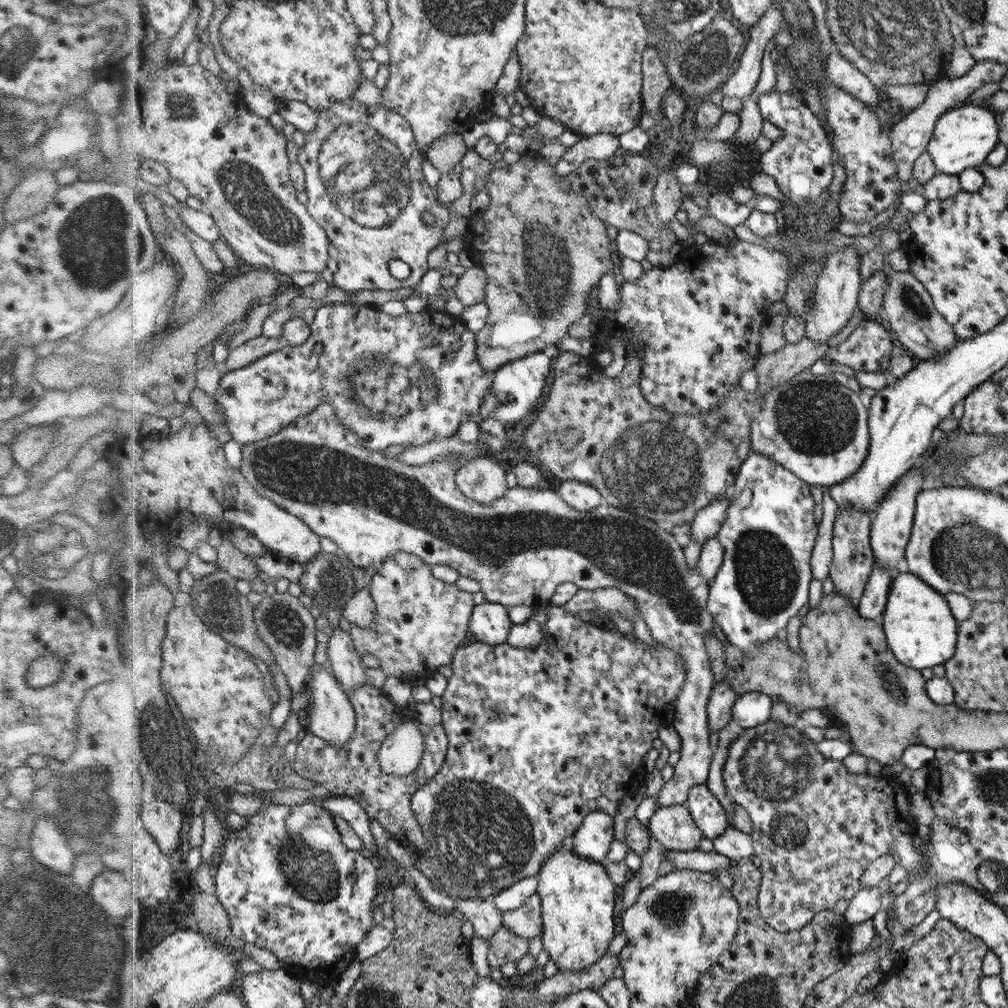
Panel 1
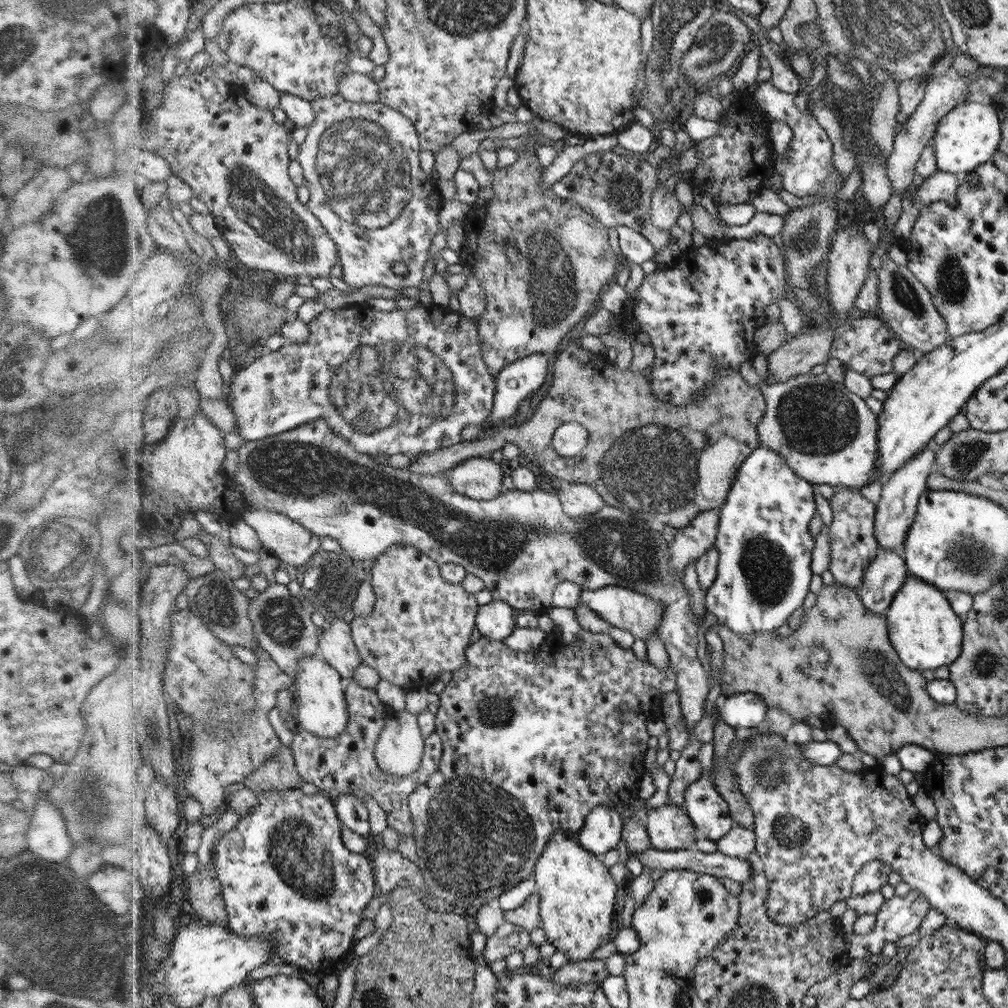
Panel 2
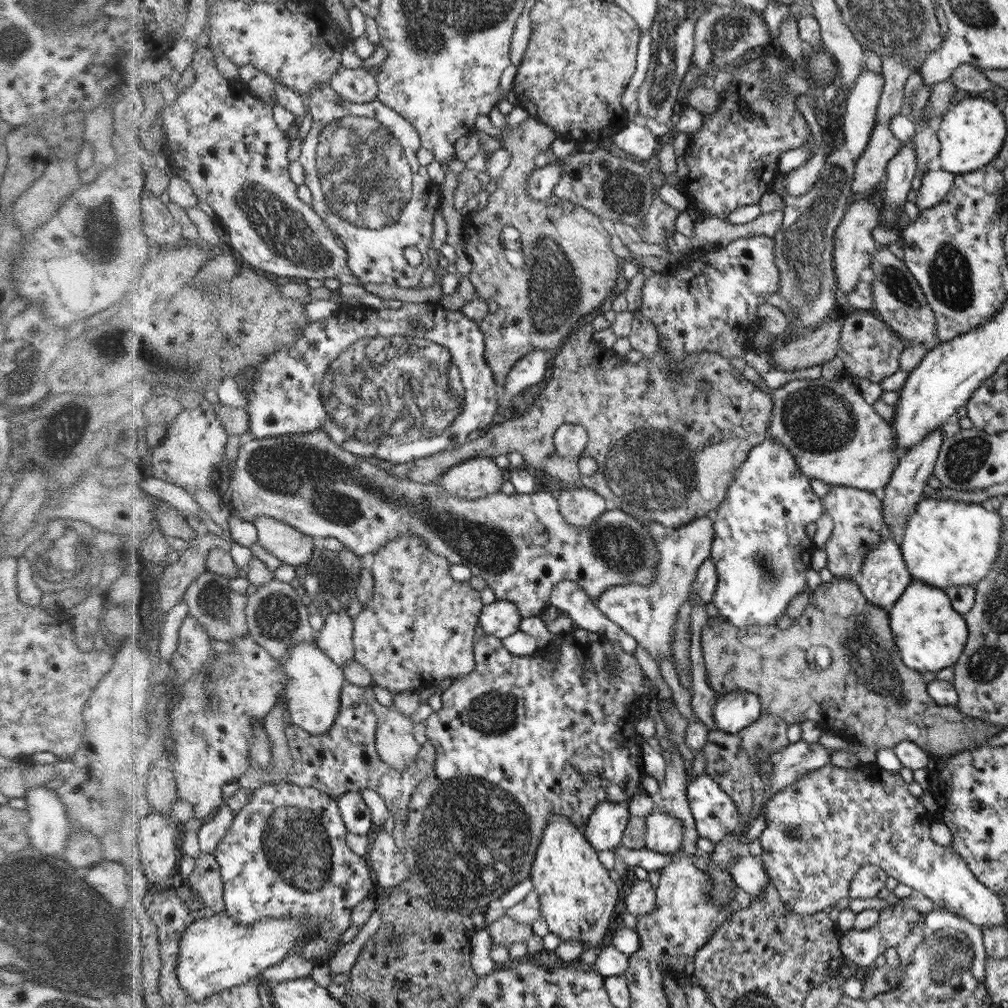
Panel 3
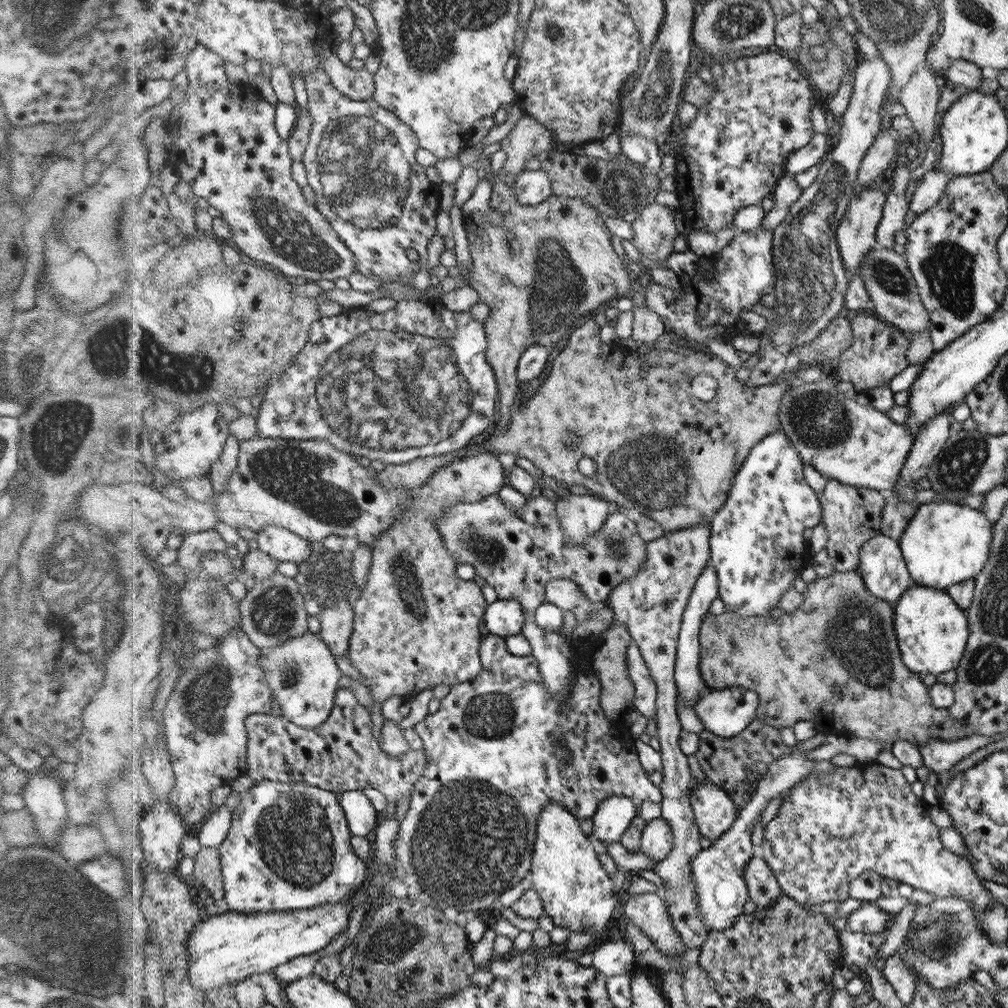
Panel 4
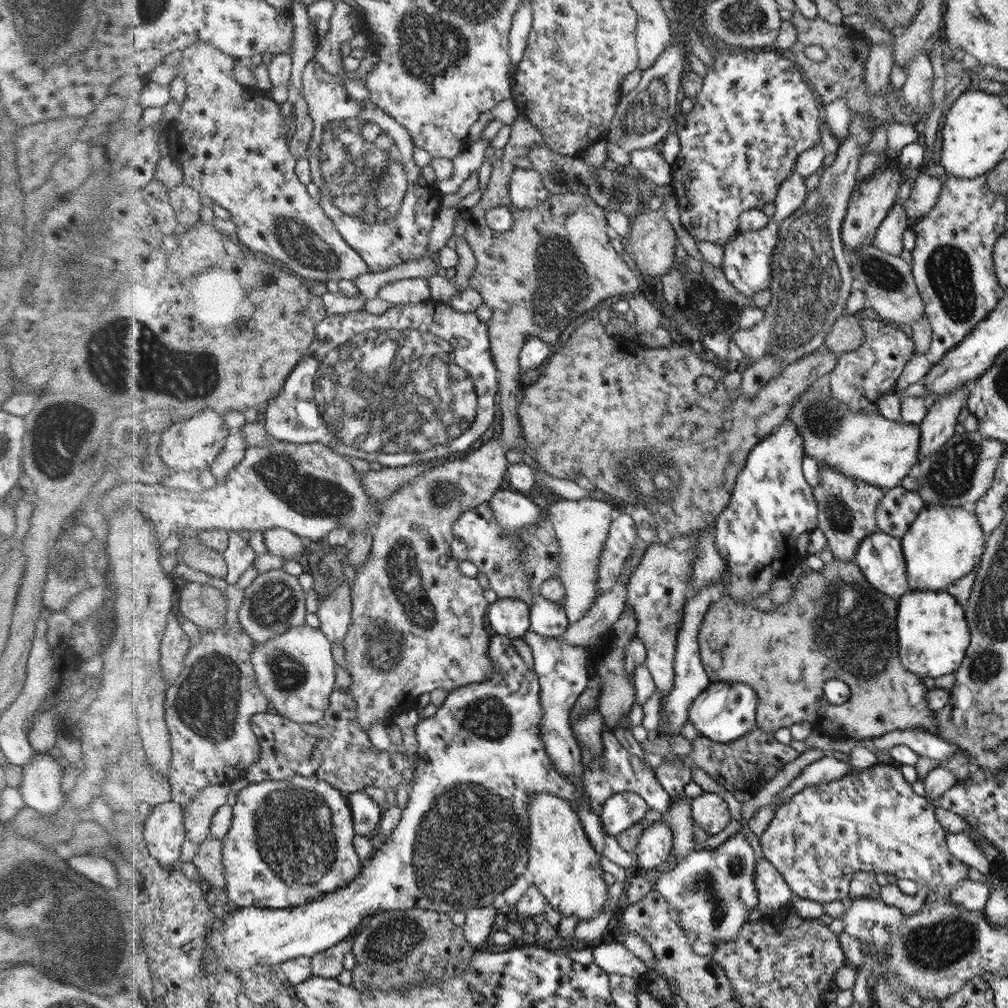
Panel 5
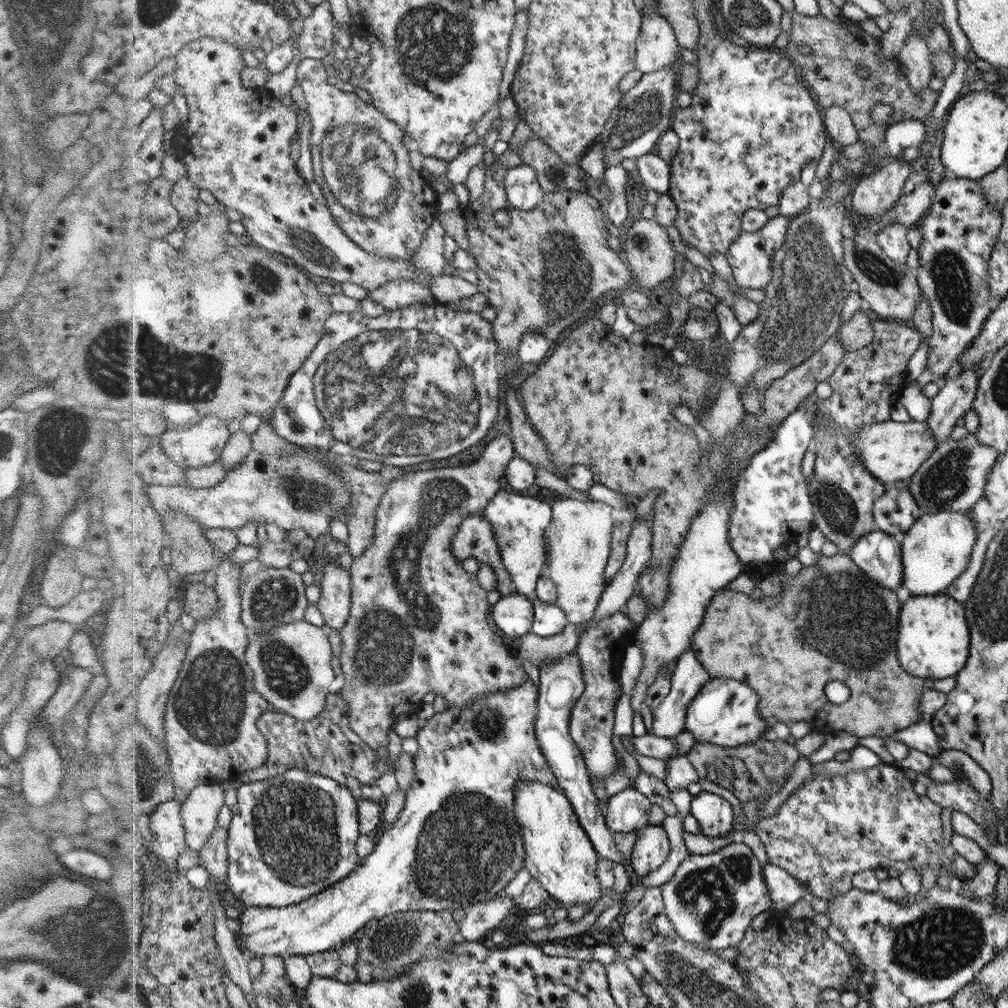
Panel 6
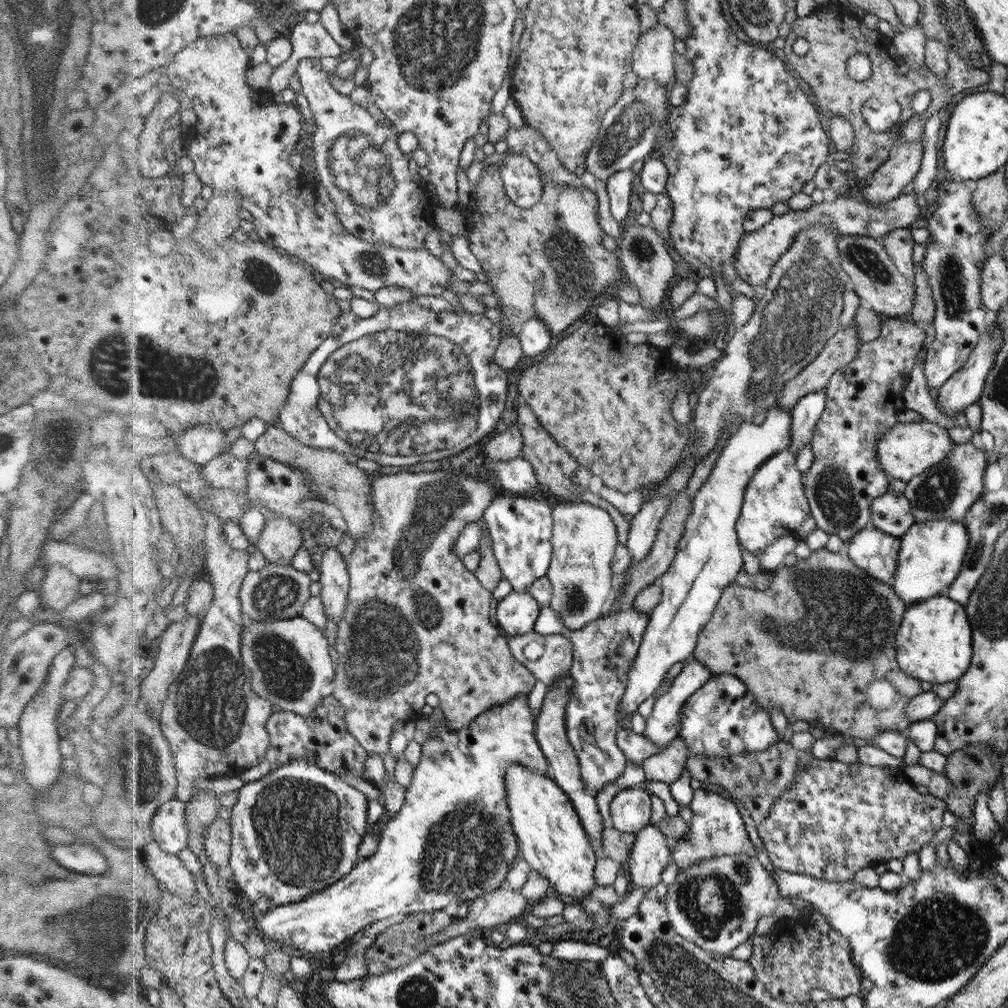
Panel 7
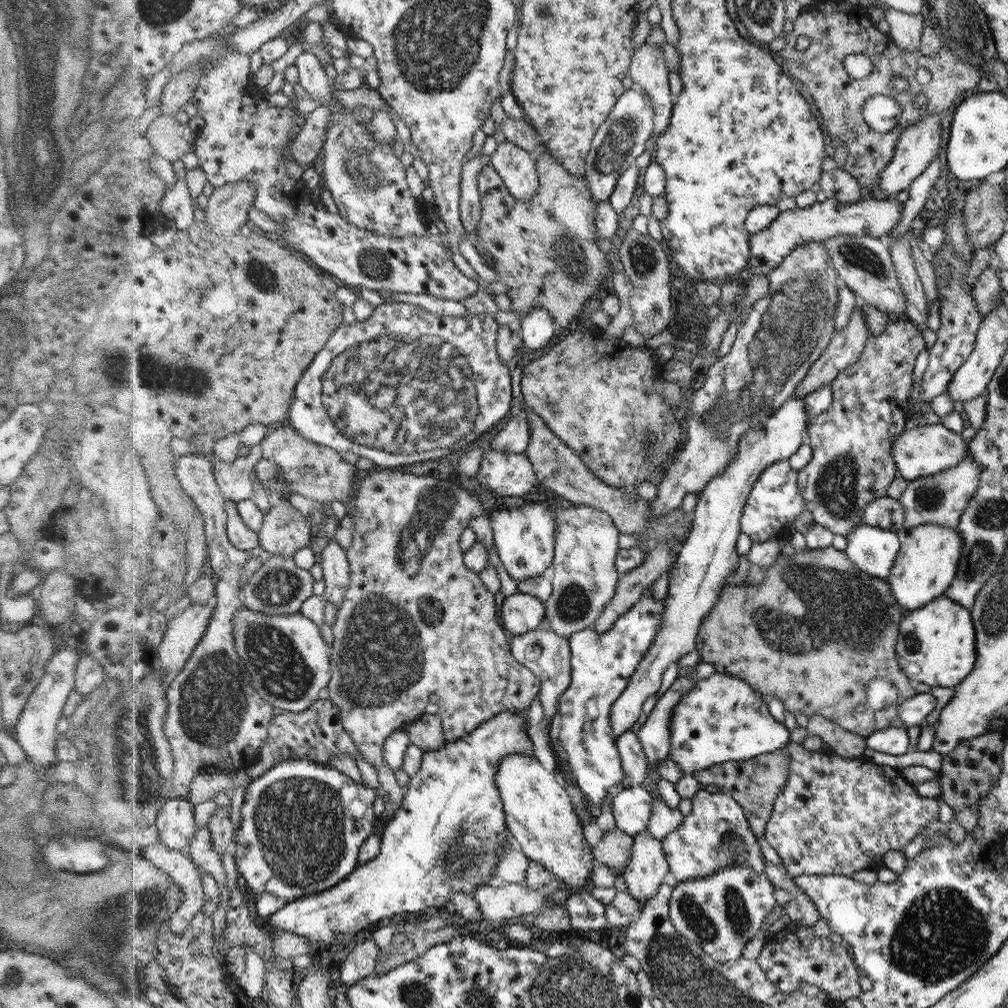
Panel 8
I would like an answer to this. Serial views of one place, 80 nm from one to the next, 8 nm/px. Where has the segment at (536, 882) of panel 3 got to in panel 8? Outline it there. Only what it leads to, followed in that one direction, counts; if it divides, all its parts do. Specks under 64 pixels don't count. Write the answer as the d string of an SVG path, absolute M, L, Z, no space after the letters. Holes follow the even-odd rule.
M510 754L503 758L496 772L496 788L503 802L506 826L520 851L530 861L550 870L572 893L580 891L592 870L592 852L582 836L572 798L557 774L547 770L535 755Z

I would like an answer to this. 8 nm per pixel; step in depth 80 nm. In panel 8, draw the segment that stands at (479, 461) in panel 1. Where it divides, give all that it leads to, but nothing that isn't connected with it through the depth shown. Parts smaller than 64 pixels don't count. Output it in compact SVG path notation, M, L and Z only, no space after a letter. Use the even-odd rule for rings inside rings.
M524 406L520 415L510 416L504 421L503 428L490 440L490 447L494 451L523 453L528 450L528 442L531 441L530 426L528 426L527 412L530 409ZM375 468L370 471L362 480L358 482L357 508L360 512L360 520L356 515L356 522L351 523L355 527L353 544L349 548L349 561L351 564L352 585L348 590L344 604L341 606L338 618L333 625L334 641L332 646L333 681L326 690L326 695L342 709L342 722L346 732L354 738L358 745L358 753L369 764L376 766L378 779L380 780L380 792L386 794L387 799L401 805L406 789L402 788L395 779L395 772L386 764L384 760L384 743L386 738L398 730L404 722L414 720L420 712L425 712L426 704L429 703L428 696L436 694L439 699L438 706L443 735L446 741L454 742L462 738L465 734L473 731L484 721L491 719L495 714L504 711L527 712L532 699L542 689L539 677L523 663L520 663L515 656L510 654L511 644L502 630L502 626L496 620L496 602L494 593L488 592L482 580L475 571L472 571L463 561L464 552L459 545L459 538L463 530L469 526L471 518L484 514L484 502L482 498L474 497L466 488L459 487L452 483L450 479L440 479L429 475L408 474L405 470L399 471L391 468Z

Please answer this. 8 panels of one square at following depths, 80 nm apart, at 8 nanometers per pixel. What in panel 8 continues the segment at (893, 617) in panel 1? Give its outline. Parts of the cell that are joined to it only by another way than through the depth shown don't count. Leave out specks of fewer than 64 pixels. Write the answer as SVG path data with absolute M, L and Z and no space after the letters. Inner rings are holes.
M946 596L907 612L900 625L900 662L912 680L931 687L955 687L970 674L976 662L976 631L967 607Z

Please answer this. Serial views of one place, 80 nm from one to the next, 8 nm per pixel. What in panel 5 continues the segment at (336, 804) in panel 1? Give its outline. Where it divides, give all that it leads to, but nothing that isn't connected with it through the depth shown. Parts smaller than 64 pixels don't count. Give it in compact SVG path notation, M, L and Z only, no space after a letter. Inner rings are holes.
M364 791L350 793L350 807L354 811L354 823L356 823L356 832L358 835L369 836L379 827L381 815L384 809L381 809L374 798Z

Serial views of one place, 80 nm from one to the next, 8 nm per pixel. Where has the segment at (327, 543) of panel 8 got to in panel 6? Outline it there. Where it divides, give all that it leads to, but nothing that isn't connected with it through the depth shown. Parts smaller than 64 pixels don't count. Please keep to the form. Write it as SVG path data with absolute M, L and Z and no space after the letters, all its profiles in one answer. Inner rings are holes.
M327 562L321 571L322 597L318 602L324 613L327 628L341 630L348 624L353 611L353 578L352 572L339 564Z

